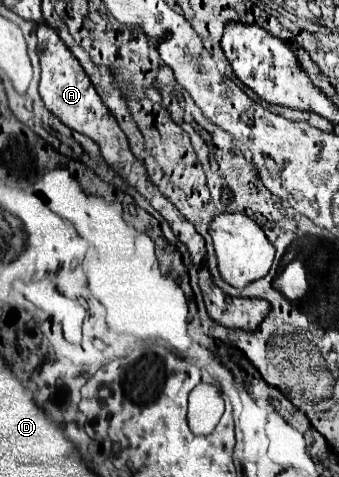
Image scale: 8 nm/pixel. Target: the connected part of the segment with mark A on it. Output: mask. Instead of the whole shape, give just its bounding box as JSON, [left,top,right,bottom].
[38,26,126,140]

